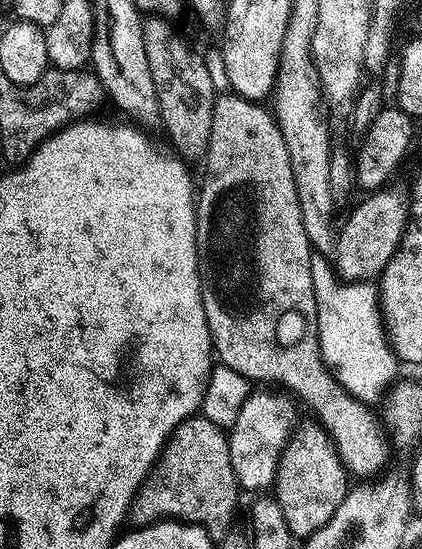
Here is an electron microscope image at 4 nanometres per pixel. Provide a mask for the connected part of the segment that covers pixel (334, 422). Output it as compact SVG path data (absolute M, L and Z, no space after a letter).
M232 92L218 93L213 104L213 115L211 116L211 140L209 150L204 156L203 165L209 169L209 175L199 182L199 193L195 198L197 207L197 271L201 274L201 299L207 316L209 334L213 338L213 348L220 365L239 372L250 383L256 382L278 382L286 391L292 392L298 399L302 398L311 409L317 413L316 419L320 425L328 431L329 437L337 445L345 469L350 475L358 479L367 480L376 475L381 465L385 462L387 450L385 448L385 436L382 423L379 418L372 414L370 407L360 402L355 396L347 393L337 382L325 362L321 358L319 336L316 328L316 302L315 290L311 280L311 260L314 251L307 240L307 232L303 228L303 212L299 208L299 192L295 192L295 176L291 172L291 156L287 156L287 144L283 140L283 132L277 126L276 117L272 109L266 108L261 102L252 102L243 96Z

